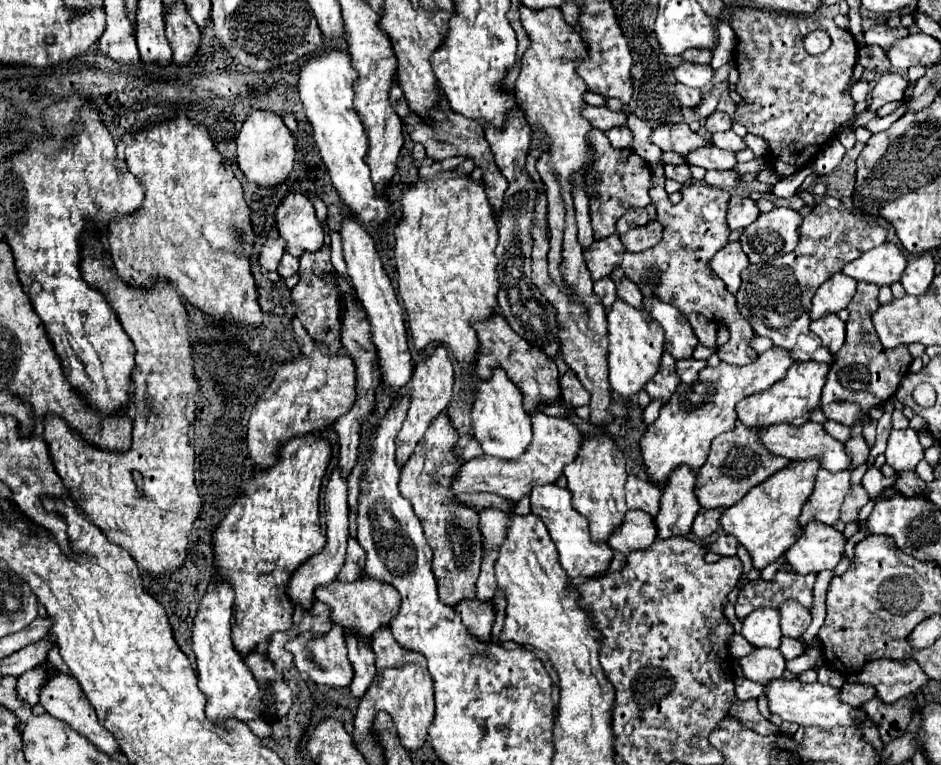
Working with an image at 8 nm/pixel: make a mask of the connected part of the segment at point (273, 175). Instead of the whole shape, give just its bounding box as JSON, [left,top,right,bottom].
[236,110,294,188]

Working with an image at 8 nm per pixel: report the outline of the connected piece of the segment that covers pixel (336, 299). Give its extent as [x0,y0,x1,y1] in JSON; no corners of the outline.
[292,246,340,354]

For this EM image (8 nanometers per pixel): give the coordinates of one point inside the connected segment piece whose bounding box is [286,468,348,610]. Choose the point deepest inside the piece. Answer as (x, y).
(322, 568)

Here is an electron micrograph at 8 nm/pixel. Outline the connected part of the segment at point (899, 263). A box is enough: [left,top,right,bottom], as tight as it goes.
[842,242,906,286]

